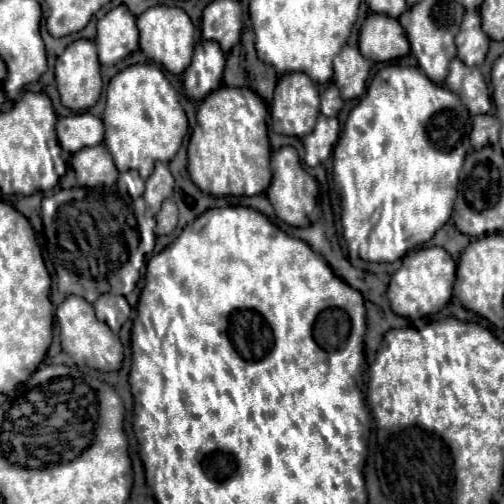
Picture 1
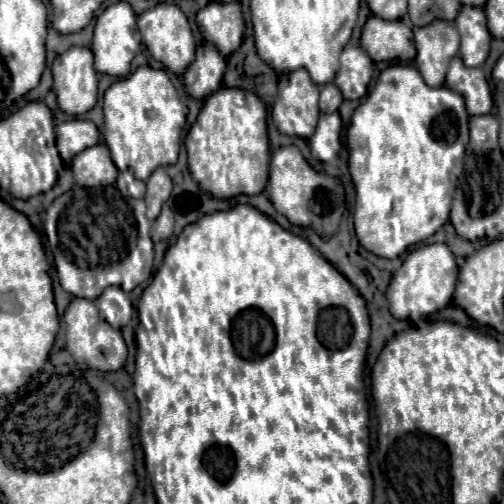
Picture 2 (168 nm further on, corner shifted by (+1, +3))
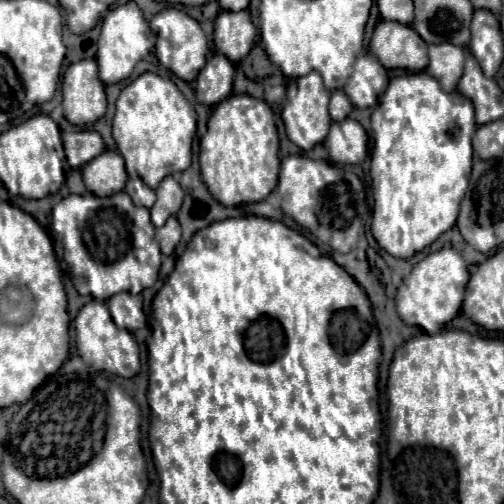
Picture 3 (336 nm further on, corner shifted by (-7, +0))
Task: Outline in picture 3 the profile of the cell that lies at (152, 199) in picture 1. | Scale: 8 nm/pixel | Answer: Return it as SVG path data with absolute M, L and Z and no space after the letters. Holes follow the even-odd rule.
M166 176L160 182L160 186L156 188L156 196L158 196L158 200L150 208L150 214L152 214L154 226L162 226L172 214L178 212L178 208L182 204L182 198L184 198L184 192L172 176Z

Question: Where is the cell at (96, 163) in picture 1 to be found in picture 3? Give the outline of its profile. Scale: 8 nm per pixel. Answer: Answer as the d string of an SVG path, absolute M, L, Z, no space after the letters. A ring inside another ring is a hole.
M102 152L82 168L86 188L96 196L112 196L124 190L126 170L124 158L118 152Z

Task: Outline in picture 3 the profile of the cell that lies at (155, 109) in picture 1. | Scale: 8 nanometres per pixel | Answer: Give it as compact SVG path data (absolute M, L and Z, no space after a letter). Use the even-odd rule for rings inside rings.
M146 72L120 92L112 120L112 134L126 160L126 170L130 172L132 166L150 188L156 188L164 176L184 172L190 166L196 112L170 78Z

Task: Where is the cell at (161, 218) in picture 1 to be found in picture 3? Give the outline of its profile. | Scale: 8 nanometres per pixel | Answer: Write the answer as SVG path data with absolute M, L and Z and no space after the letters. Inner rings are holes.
M170 216L168 222L156 230L156 242L162 248L162 254L172 254L176 244L180 242L180 224L176 220L176 216Z

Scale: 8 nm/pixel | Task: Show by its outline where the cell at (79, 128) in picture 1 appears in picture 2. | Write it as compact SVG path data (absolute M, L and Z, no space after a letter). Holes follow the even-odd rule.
M70 119L55 126L56 146L60 157L68 163L72 157L98 143L98 127L88 119Z

